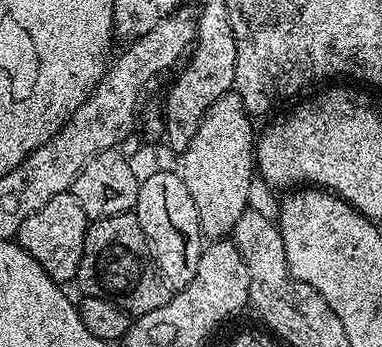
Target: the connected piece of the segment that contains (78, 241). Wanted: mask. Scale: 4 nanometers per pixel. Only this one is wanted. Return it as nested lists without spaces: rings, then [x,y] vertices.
[[[70,193],[58,195],[53,197],[53,201],[49,201],[49,205],[41,205],[41,209],[37,209],[37,213],[33,213],[29,217],[25,217],[25,221],[21,221],[17,242],[20,247],[25,249],[25,253],[29,253],[29,257],[33,257],[33,261],[37,261],[37,265],[41,265],[41,269],[45,269],[45,273],[49,273],[53,282],[67,285],[70,279],[72,282],[78,276],[88,222],[87,215],[81,209],[78,201],[75,200],[74,195]]]

